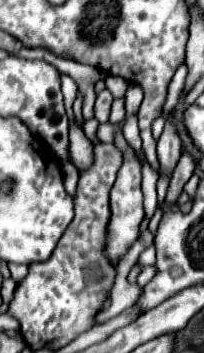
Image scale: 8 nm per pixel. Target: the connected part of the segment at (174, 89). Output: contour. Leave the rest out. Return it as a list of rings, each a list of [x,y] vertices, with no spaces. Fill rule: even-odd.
[[[185,64],[180,65],[176,70],[168,87],[167,97],[164,103],[163,113],[168,114],[168,106],[171,106],[171,111],[178,104],[184,83],[186,81],[186,75],[188,74],[188,67]]]

